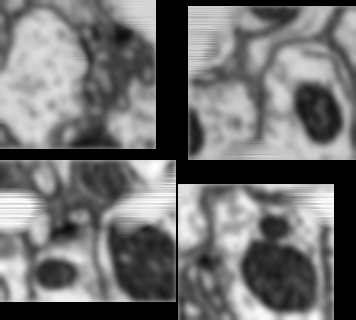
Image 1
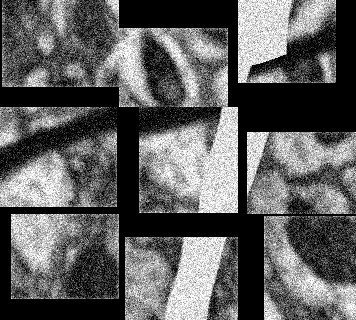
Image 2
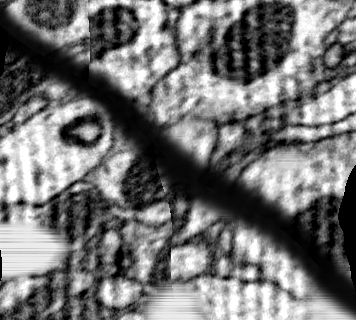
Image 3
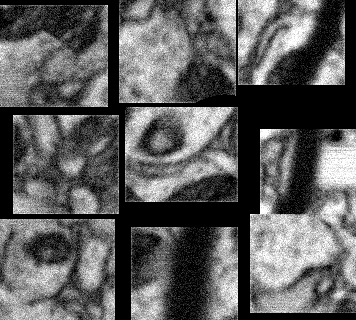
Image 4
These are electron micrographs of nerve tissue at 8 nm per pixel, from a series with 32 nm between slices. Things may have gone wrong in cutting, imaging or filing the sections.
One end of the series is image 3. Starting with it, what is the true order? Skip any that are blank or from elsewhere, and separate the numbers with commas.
3, 4, 2, 1

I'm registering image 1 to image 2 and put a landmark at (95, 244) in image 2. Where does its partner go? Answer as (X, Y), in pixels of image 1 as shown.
(95, 123)

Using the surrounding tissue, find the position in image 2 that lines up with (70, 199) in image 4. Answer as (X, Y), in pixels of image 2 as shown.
(49, 77)

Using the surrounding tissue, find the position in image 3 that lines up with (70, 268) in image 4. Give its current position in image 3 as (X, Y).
(188, 237)

